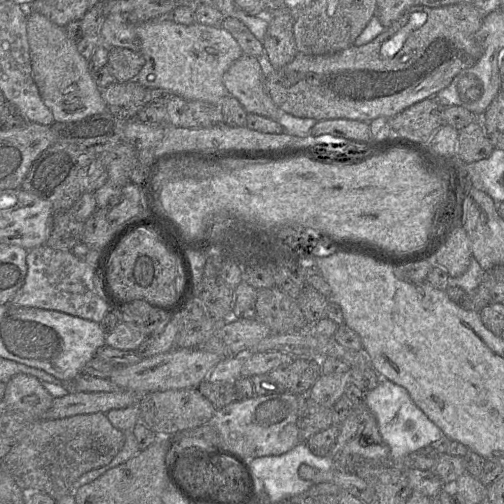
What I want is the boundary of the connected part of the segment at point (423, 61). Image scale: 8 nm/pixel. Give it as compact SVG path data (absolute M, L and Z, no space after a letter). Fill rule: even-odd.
M463 1L439 8L412 6L365 45L353 44L342 51L322 56L298 54L280 69L265 64L266 92L280 112L300 118L366 122L378 117L391 119L411 105L434 97L458 73L478 61L482 47L477 33L487 11L495 9L496 1L491 5ZM413 12L427 14L426 22L423 25L409 23Z

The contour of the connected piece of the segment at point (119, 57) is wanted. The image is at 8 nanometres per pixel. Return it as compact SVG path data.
M120 47L109 48L106 67L117 82L135 80L144 64L145 58L141 52Z

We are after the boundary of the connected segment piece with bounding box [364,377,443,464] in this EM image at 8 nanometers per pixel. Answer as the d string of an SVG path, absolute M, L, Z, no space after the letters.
M381 377L377 387L366 392L364 406L376 418L379 432L390 448L389 461L392 464L402 463L410 453L431 445L443 435L441 429L414 403L408 391L386 378Z

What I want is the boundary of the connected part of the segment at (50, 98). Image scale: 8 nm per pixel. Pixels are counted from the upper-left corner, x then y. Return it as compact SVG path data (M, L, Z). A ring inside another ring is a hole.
M30 13L27 35L32 76L55 122L75 122L107 112L102 89L92 78L90 62L79 53L76 41L68 36L65 27L56 25L40 13Z

